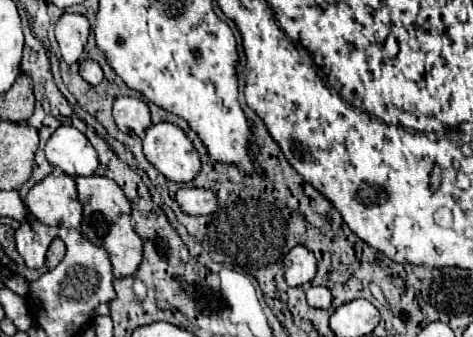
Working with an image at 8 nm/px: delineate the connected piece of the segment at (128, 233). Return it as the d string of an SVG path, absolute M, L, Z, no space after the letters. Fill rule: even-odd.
M79 176L75 178L75 184L79 202L83 204L83 222L79 232L95 246L105 248L111 258L115 278L133 276L143 258L143 242L131 226L131 204L127 202L125 194L119 190L119 186L115 186L115 182L111 182L111 178L103 176Z

